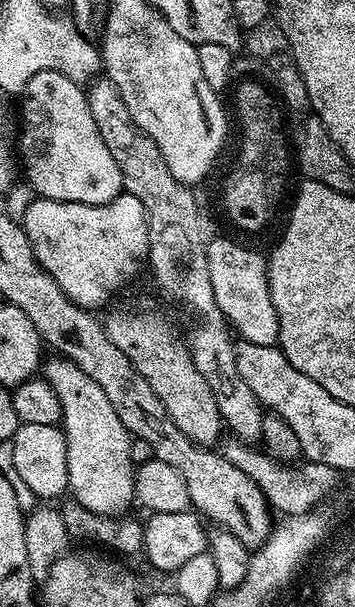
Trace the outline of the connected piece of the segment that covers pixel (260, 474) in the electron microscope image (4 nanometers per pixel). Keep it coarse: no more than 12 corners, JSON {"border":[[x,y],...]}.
{"border":[[235,439],[224,457],[277,514],[313,512],[334,467],[276,461]]}

